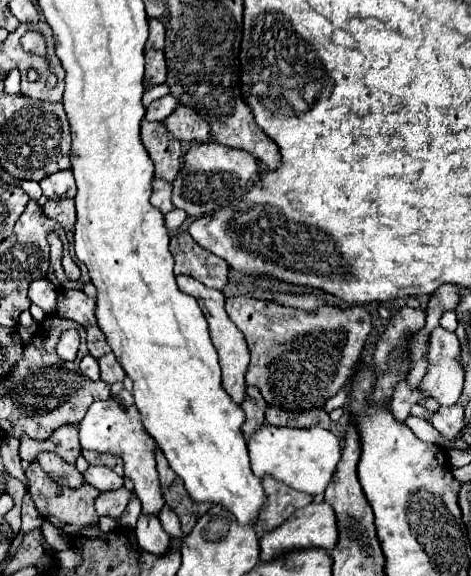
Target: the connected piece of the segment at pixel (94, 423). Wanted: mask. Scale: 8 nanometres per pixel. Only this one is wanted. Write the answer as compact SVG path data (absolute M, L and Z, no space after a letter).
M115 398L91 404L87 416L79 422L79 440L81 440L81 446L87 450L95 450L101 454L115 454L115 456L123 458L125 474L135 484L135 492L143 504L143 512L155 514L155 516L159 514L165 500L161 496L159 478L157 478L157 460L155 460L157 444L145 432L141 418L139 418L139 410L135 408L135 404L123 408Z

